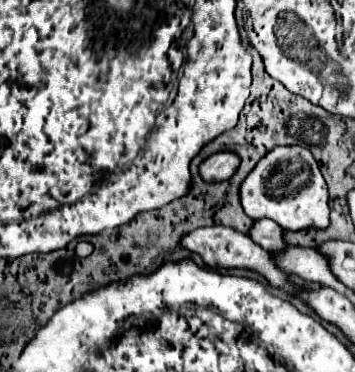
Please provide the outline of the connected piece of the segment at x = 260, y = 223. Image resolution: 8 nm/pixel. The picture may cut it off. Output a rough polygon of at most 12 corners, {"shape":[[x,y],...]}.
{"shape":[[254,220],[248,236],[264,250],[282,250],[282,228]]}

